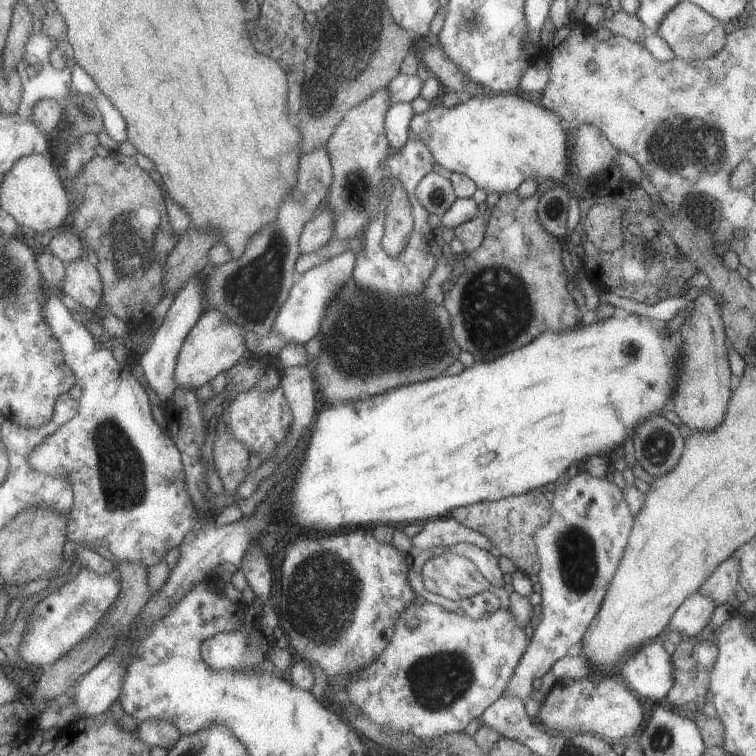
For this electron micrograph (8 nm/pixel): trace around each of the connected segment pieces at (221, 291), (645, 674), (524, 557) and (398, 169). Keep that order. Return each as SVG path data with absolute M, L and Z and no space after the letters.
M327 147L302 155L298 183L284 198L277 220L265 225L253 236L239 259L210 267L206 278L207 309L215 307L222 310L257 338L265 338L274 332L280 310L298 279L295 264L302 254L300 238L307 223L325 205L334 178L332 158Z
M659 642L644 643L618 668L619 677L637 694L654 702L673 686L672 660Z
M541 489L505 497L496 501L481 501L472 505L451 509L455 517L464 527L484 534L489 542L515 564L522 573L538 574L540 562L536 555L535 529L550 521L551 505L543 496Z
M412 138L403 145L403 150L392 152L388 167L394 174L395 178L403 183L404 191L409 196L409 200L413 196L419 180L427 173L433 170L435 164L431 151L424 142Z

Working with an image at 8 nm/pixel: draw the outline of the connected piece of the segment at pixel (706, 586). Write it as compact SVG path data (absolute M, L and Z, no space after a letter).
M731 554L715 569L705 582L698 588L697 592L704 597L710 598L715 606L725 604L733 598L739 588L738 578L740 573L739 563Z

